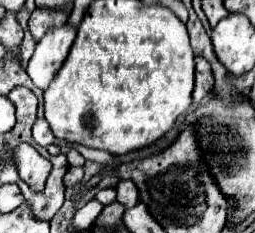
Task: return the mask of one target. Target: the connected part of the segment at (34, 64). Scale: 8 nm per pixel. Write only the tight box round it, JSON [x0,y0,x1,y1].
[27,22,77,90]

